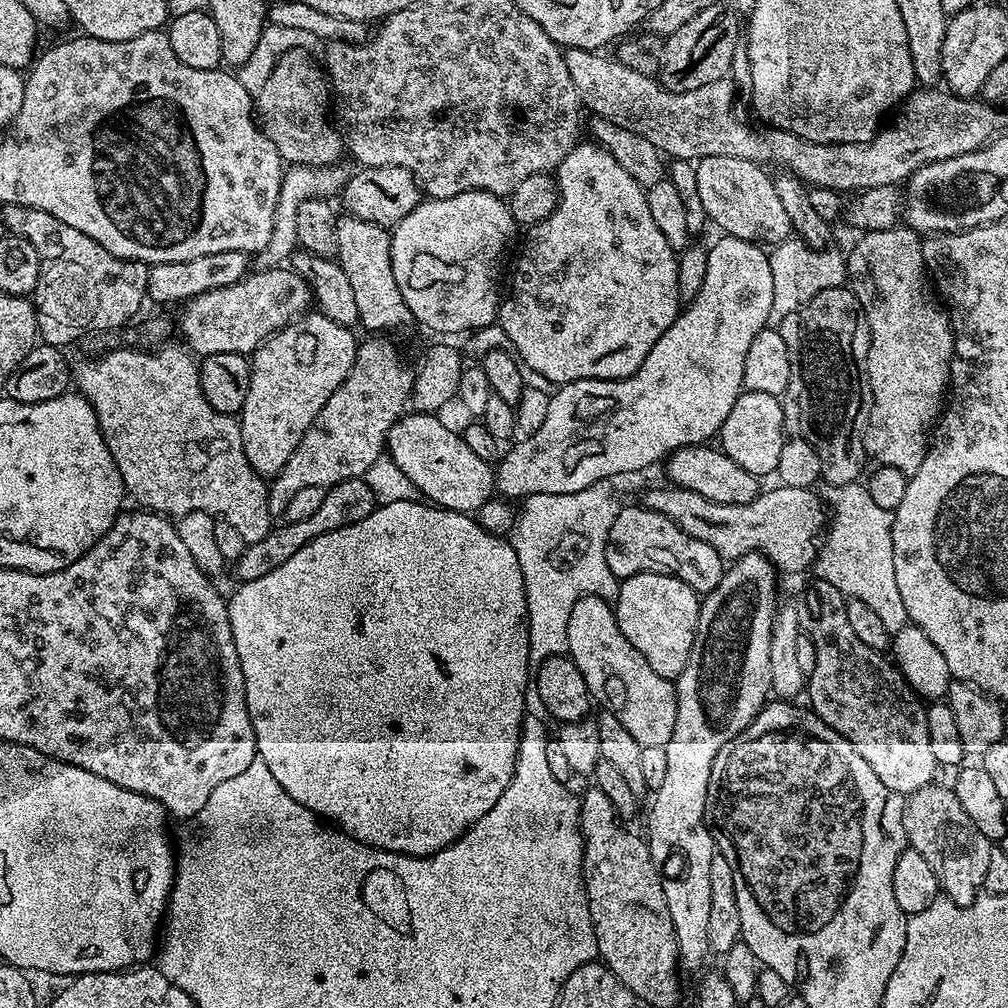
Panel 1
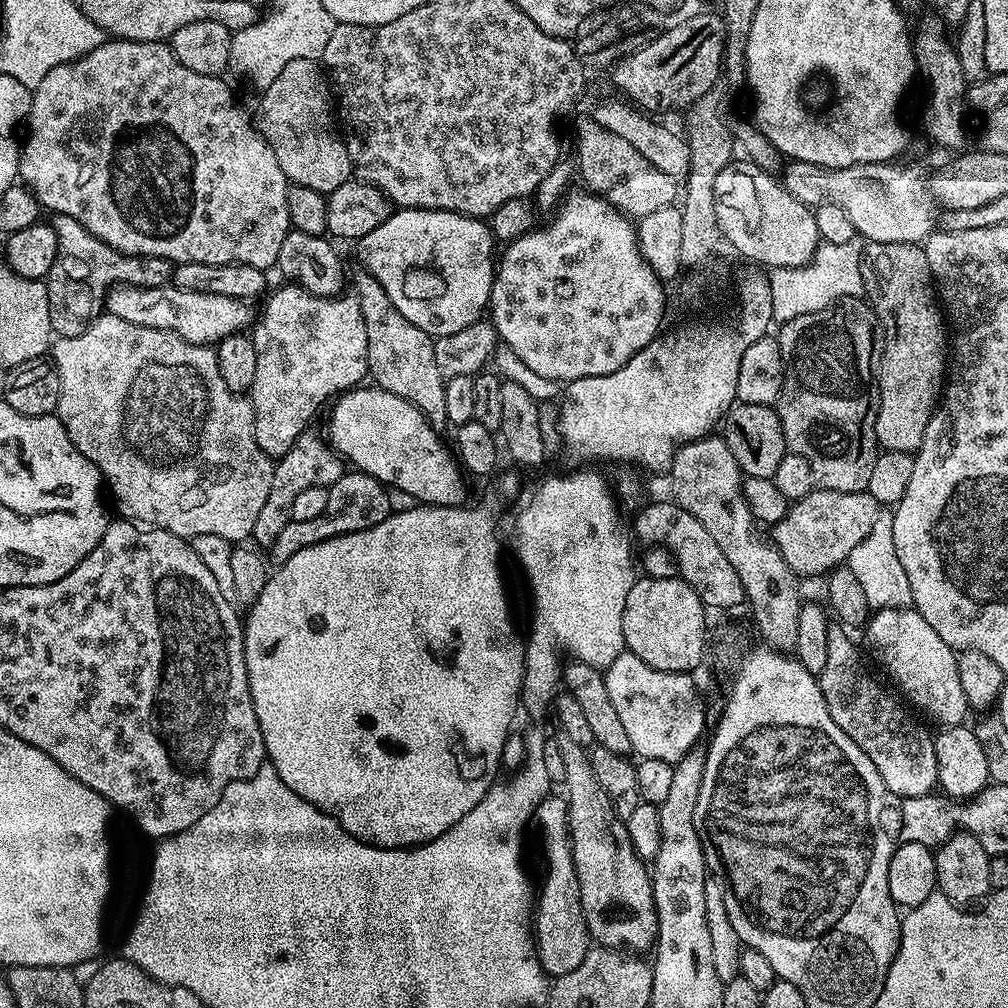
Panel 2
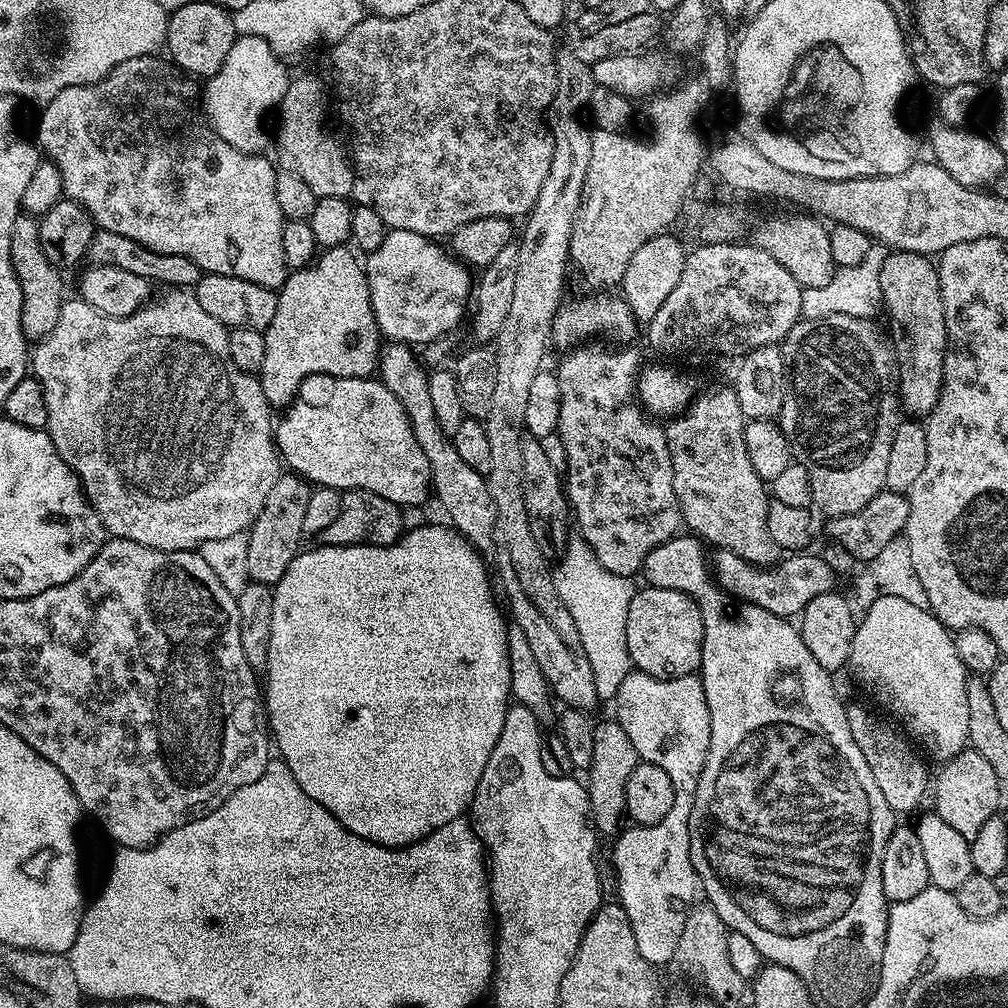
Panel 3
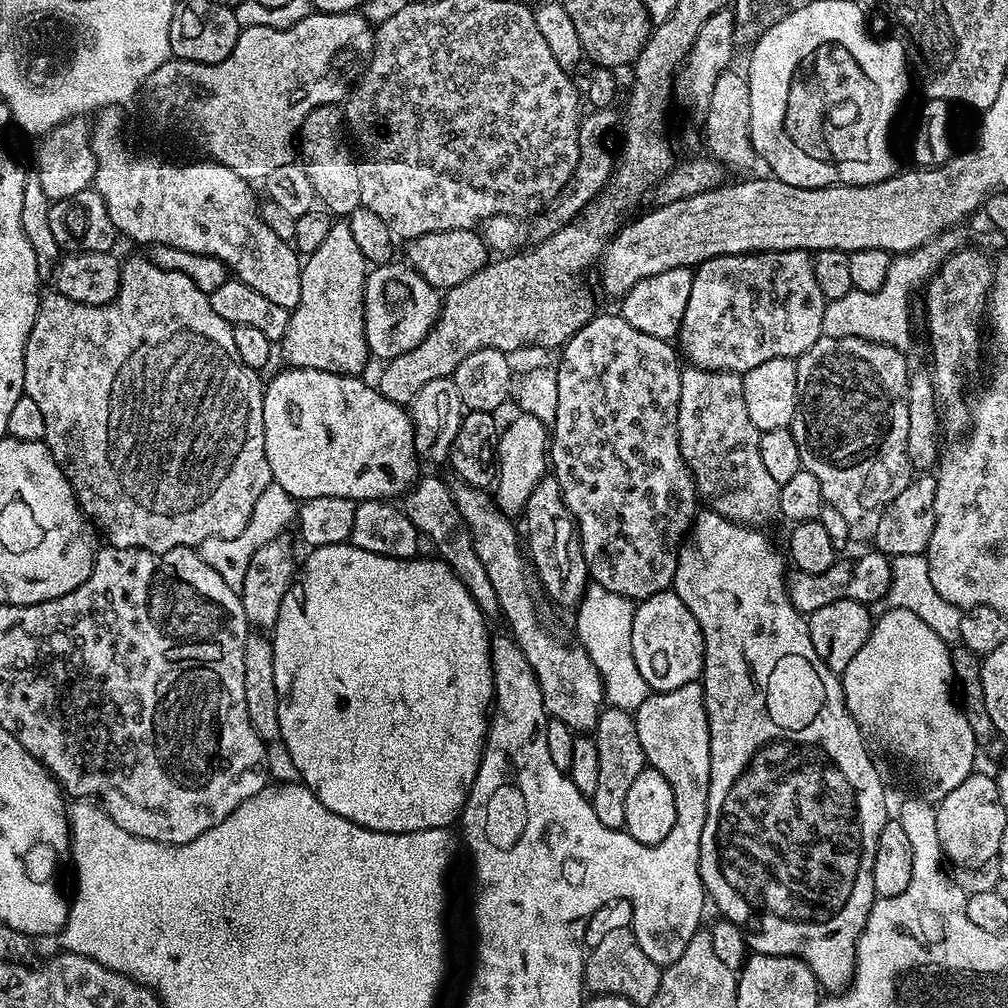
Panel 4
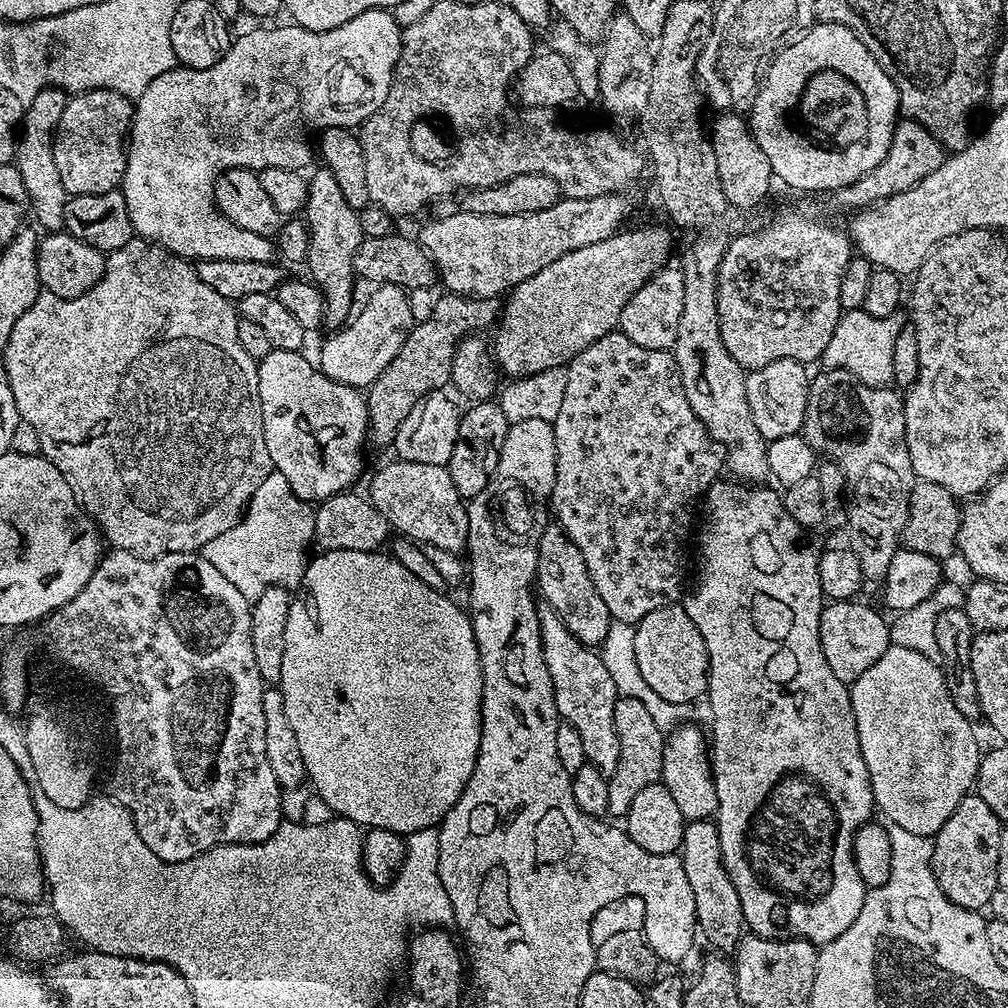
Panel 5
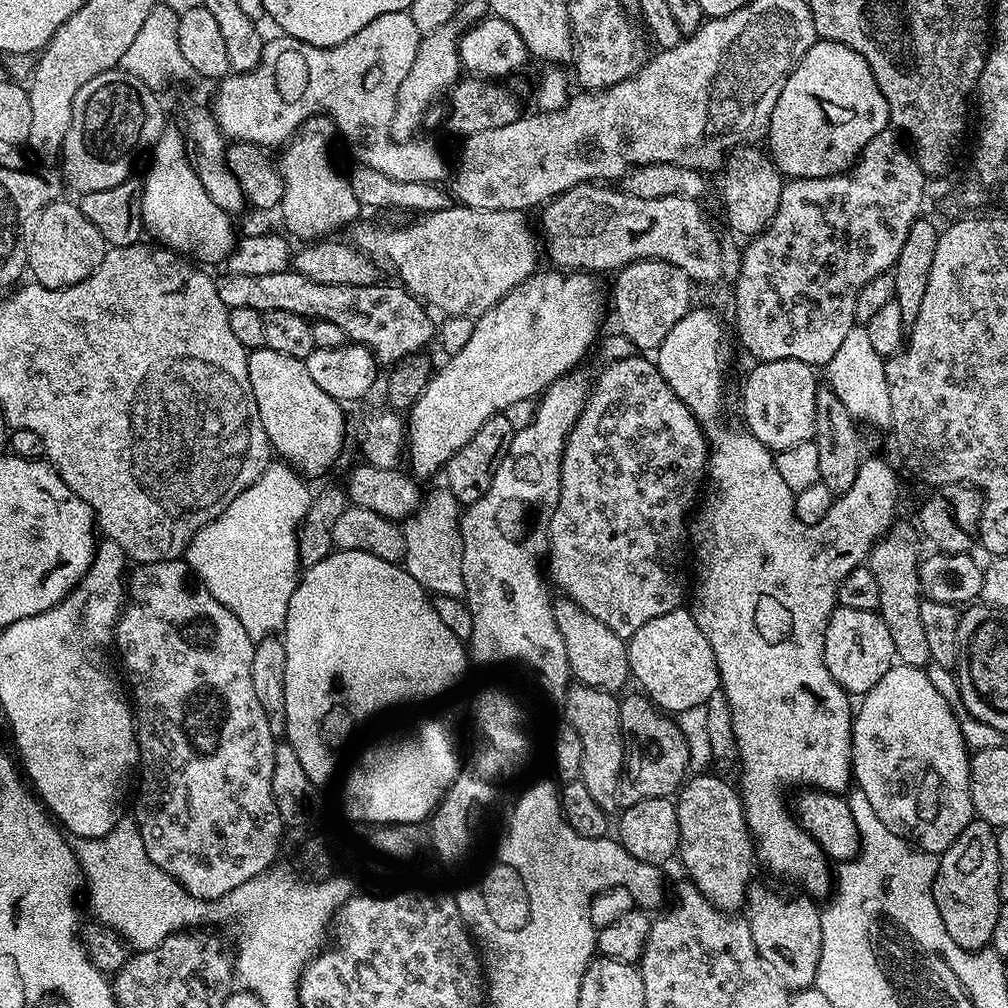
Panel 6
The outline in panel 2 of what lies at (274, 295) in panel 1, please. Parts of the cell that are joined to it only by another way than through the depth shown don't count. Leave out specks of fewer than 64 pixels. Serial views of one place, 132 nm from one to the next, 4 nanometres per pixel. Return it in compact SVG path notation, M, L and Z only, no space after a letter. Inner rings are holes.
M118 284L108 291L104 299L104 312L114 318L122 318L122 322L166 330L186 338L186 342L209 346L233 336L235 332L244 332L254 320L252 306L247 300L226 298L222 294L198 294L194 290L182 290L168 284L153 288Z

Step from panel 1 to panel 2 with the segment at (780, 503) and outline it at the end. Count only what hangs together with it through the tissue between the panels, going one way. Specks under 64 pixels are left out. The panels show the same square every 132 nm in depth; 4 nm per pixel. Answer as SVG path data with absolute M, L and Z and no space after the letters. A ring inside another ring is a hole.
M817 487L806 498L795 501L788 513L771 525L770 539L776 549L786 558L786 566L796 572L797 577L820 576L843 565L850 550L874 530L874 522L880 517L882 505L868 491L835 492Z

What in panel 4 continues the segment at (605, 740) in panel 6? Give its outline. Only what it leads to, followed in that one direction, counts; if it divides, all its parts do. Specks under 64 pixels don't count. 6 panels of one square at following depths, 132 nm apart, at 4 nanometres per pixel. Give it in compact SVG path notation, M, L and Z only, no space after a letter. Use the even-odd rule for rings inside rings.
M457 483L452 488L452 497L458 506L458 514L462 514L470 530L474 550L486 570L486 575L490 577L494 594L498 594L500 616L508 623L507 631L513 642L522 650L522 654L526 654L526 662L530 662L530 670L534 670L534 678L538 678L544 708L549 717L558 722L566 722L566 726L570 726L573 733L591 733L606 704L604 680L579 643L567 644L566 641L559 640L544 625L544 620L536 609L536 600L532 597L533 581L526 567L522 540L521 537L520 540L516 537L515 526L508 521L511 519L500 511L495 499L483 488Z

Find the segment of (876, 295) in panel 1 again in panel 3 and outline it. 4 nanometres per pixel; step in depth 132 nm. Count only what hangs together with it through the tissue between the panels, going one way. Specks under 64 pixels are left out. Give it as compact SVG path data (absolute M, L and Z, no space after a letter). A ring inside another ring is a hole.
M892 250L880 271L882 308L885 313L888 311L892 345L896 347L898 395L903 411L916 418L927 417L935 410L944 385L948 331L936 269L937 265L921 252Z

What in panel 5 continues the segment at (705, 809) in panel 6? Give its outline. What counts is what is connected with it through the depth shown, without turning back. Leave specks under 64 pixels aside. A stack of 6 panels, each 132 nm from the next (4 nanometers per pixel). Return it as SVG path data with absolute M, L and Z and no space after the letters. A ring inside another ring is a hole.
M711 819L693 820L684 825L682 859L686 870L686 882L694 890L696 926L701 937L705 936L720 954L735 953L746 925L742 914L742 902L738 902L738 890L730 882L722 862L722 850L718 842L718 830Z

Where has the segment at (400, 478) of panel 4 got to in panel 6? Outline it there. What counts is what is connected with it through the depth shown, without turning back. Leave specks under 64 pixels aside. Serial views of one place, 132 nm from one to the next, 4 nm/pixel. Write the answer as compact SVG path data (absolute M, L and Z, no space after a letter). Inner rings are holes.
M253 348L248 353L248 369L250 370L250 386L254 390L254 402L258 402L258 414L262 418L262 426L266 430L271 451L283 458L291 467L312 474L324 472L340 456L344 448L344 412L341 401L330 398L326 390L321 390L310 378L310 370L306 370L304 361L290 358L290 354L278 354L278 350L269 348Z

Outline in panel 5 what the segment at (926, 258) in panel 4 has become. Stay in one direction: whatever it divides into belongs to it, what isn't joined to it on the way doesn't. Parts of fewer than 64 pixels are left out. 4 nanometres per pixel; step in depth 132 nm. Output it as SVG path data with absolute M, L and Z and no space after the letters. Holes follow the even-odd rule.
M857 310L844 312L838 326L834 330L834 338L830 338L830 346L826 346L822 364L828 370L843 370L861 380L864 384L888 386L893 383L892 363L894 362L894 342L902 327L899 319L874 318L869 312Z

